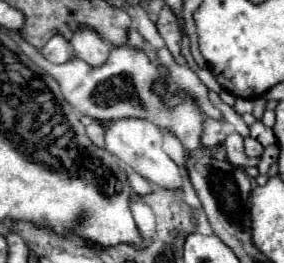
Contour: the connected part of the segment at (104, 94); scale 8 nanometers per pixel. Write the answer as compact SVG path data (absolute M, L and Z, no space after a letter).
M17 39L17 45L21 51L33 59L41 69L45 69L61 87L61 93L67 103L71 103L77 111L91 119L145 119L153 125L159 125L161 131L173 133L181 145L187 151L195 151L201 147L201 135L203 135L203 115L199 111L199 103L189 97L187 93L173 89L167 85L169 97L181 97L181 103L169 107L167 101L163 101L155 91L155 83L167 83L167 75L163 73L159 63L153 63L143 49L135 47L113 47L109 53L109 59L101 67L91 67L81 59L71 59L63 65L49 63L39 49L29 45L23 39Z

